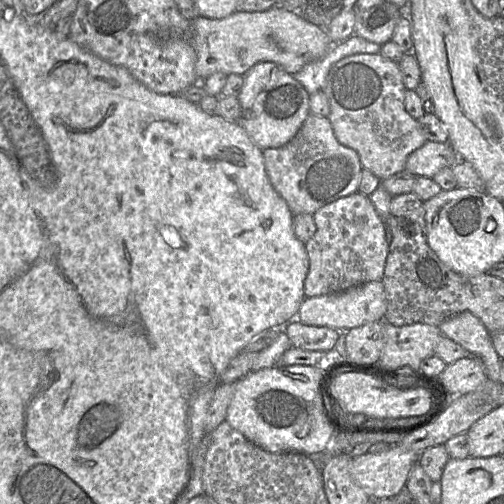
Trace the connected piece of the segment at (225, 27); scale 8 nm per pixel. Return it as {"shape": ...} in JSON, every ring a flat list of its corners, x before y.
{"shape":[[276,5,262,12,235,11,223,19,197,17,191,21,192,41,196,51,195,71,199,81,204,81,215,73,244,76,260,62,273,62,293,75,305,65,324,57,333,46,326,30,304,19,299,12]]}

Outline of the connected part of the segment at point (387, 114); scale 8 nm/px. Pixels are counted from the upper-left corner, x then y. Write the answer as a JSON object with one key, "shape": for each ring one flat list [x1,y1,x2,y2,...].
{"shape":[[380,53,354,54,336,62,323,92,330,103,327,118,338,142,356,151,362,167,381,181,403,171,408,156,427,141,417,119,405,110,406,87,399,64]]}

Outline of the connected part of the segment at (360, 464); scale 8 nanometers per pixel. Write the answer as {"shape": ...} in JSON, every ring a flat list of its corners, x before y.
{"shape":[[394,445,381,453,353,457,350,475,375,500,394,497,406,485,420,453]]}

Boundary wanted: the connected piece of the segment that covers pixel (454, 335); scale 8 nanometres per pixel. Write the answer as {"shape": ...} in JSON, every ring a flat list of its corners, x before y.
{"shape":[[469,311,458,313,438,326,441,334,453,340,470,355,483,363,488,379,501,381,501,358,497,354,491,334,483,322]]}

